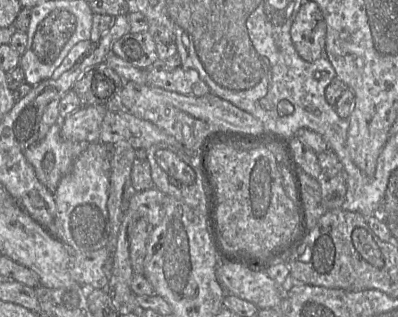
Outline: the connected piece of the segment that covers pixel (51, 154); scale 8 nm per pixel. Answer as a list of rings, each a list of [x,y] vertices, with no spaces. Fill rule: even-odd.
[[[61,119],[53,124],[46,136],[24,150],[27,161],[33,166],[39,181],[52,193],[61,178],[68,174],[76,158],[89,142],[70,141],[60,134]]]

